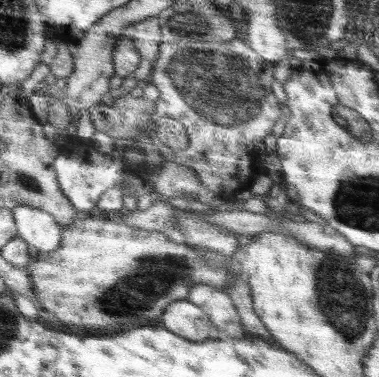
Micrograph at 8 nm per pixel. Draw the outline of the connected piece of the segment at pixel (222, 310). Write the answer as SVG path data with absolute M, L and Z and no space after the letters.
M199 283L190 289L186 299L199 305L208 314L211 323L219 331L224 331L228 338L240 339L240 335L244 338L245 327L226 291Z

